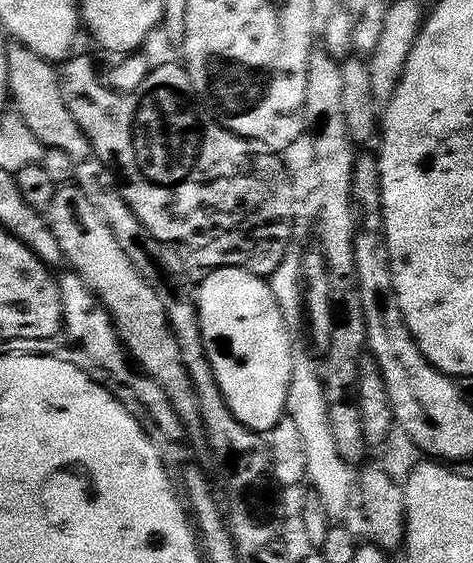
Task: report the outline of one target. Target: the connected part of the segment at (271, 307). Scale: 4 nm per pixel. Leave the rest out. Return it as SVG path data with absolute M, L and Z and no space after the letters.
M216 268L208 271L198 285L197 307L203 331L203 341L213 374L225 394L229 410L246 426L260 434L270 433L279 425L287 411L289 382L293 374L293 350L291 335L285 326L285 318L273 298L273 290L266 279L247 273L244 269Z

